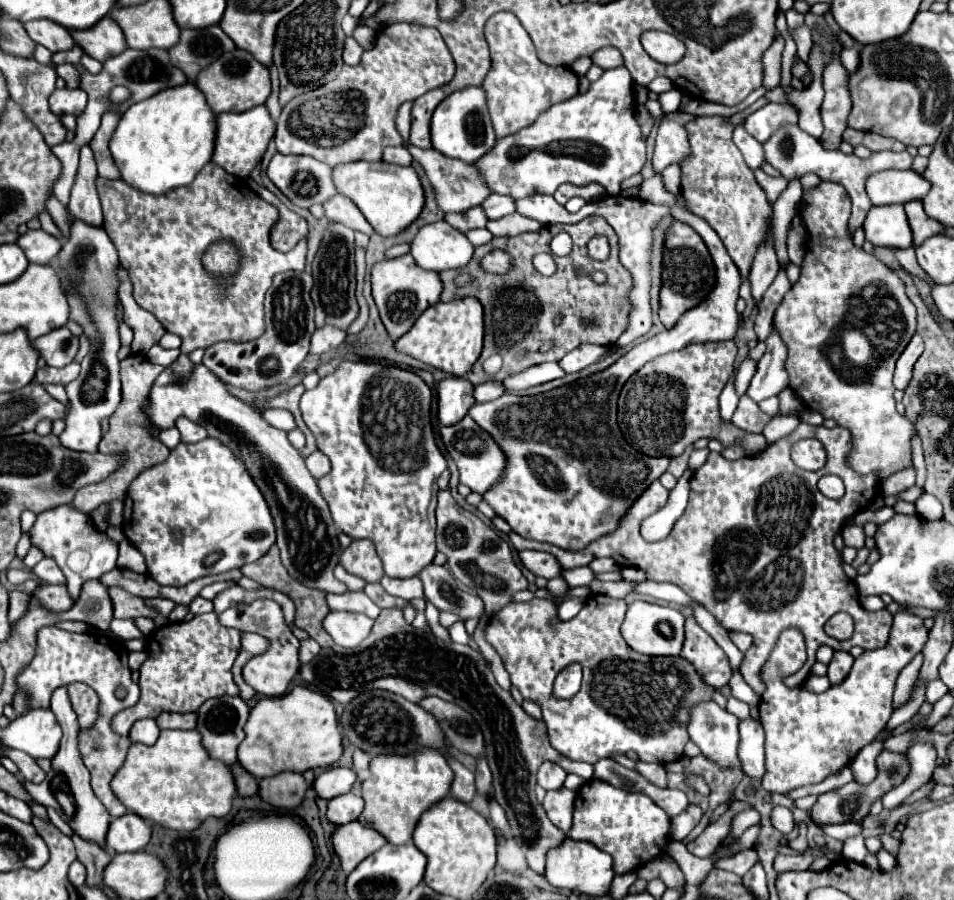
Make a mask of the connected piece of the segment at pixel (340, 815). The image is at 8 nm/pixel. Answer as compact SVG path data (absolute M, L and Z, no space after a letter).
M348 792L348 794L342 794L338 798L332 798L328 802L328 810L326 810L326 818L332 822L332 824L346 824L346 822L352 822L360 816L360 812L364 810L364 800L358 792Z

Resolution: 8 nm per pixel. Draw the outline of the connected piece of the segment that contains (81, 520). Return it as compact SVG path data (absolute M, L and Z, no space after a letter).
M62 504L58 508L50 508L42 514L38 514L32 530L30 530L32 544L38 546L46 556L54 558L60 570L66 576L66 586L70 598L76 602L80 586L86 580L100 578L104 572L114 570L116 558L118 558L118 544L112 542L112 538L94 528L94 522L90 520L90 514L80 512L72 504Z

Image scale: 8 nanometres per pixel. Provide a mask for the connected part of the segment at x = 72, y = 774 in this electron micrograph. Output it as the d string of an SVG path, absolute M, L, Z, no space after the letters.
M66 686L54 690L54 694L50 698L50 708L62 726L62 744L52 760L52 768L46 774L44 782L40 782L40 784L26 782L26 790L38 804L52 806L60 814L60 818L72 828L72 832L80 834L84 840L92 840L92 842L98 842L100 846L104 846L104 838L106 838L108 824L110 824L110 814L106 812L106 808L100 804L100 800L94 796L94 792L90 788L90 772L82 764L82 756L78 752L80 726L78 726L78 718L74 716L74 710L70 708L70 696L68 696Z

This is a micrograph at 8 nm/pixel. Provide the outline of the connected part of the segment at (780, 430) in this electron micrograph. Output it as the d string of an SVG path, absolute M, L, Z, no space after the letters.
M778 415L766 424L766 428L764 428L762 434L768 440L768 444L772 444L772 442L778 442L778 438L780 440L786 438L796 426L798 426L798 420L794 416Z

